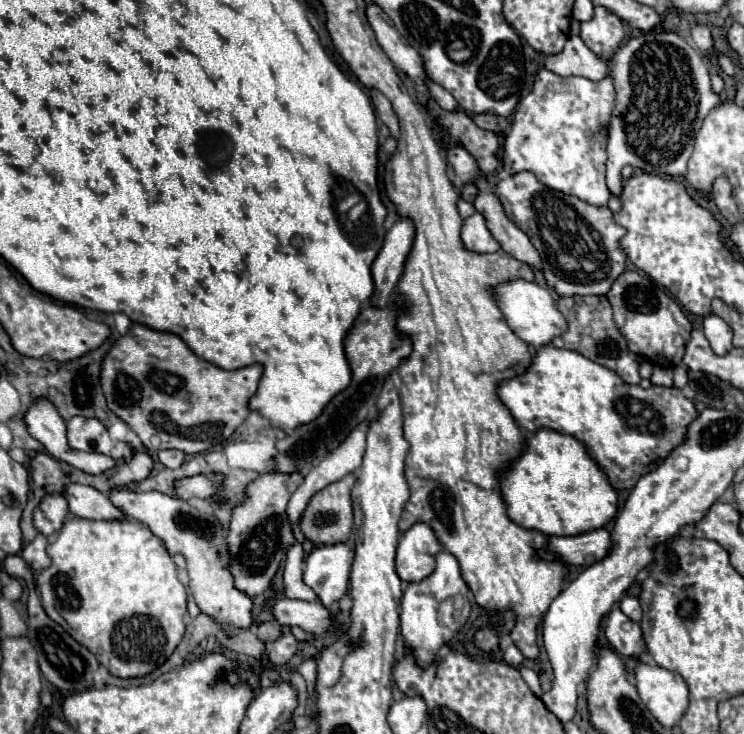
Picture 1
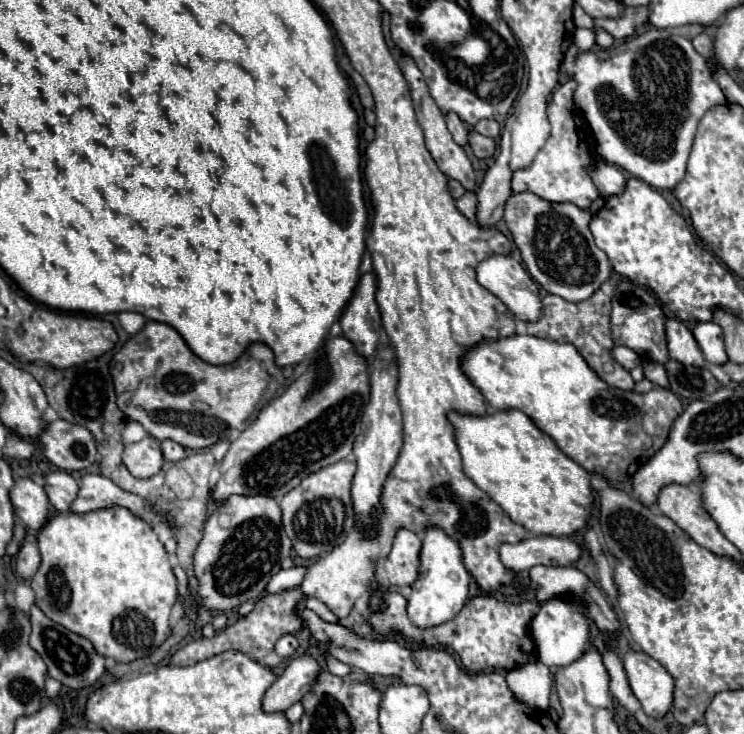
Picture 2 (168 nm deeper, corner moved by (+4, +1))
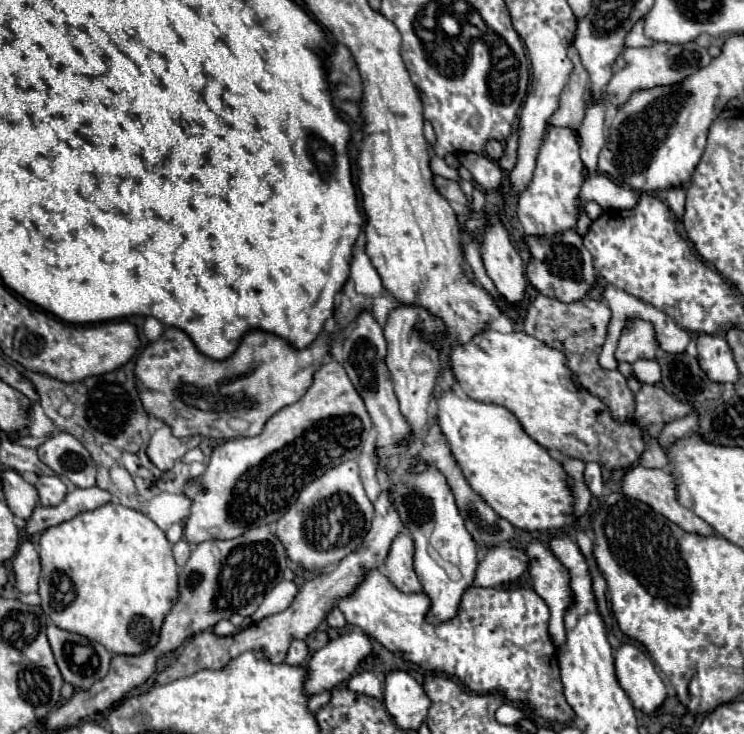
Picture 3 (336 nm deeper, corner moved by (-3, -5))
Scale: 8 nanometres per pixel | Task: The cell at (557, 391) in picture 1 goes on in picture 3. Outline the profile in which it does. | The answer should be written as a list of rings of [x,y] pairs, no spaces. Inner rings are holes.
[[[487,328],[475,334],[467,344],[451,350],[451,370],[459,388],[469,398],[505,406],[545,450],[559,450],[583,462],[599,462],[609,470],[629,468],[645,450],[641,430],[637,432],[633,422],[613,422],[607,406],[577,384],[567,368],[565,354],[525,332],[501,334]]]

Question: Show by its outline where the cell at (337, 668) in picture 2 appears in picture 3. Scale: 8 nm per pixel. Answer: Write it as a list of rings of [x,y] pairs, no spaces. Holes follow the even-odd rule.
[[[359,672],[355,674],[349,682],[347,682],[347,688],[357,692],[357,694],[365,694],[365,696],[371,696],[375,700],[381,700],[383,698],[383,692],[381,692],[381,682],[377,680],[375,674],[371,672]]]

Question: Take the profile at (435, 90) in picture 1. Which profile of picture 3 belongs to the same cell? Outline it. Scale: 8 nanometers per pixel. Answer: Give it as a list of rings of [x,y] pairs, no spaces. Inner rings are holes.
[[[465,154],[461,164],[483,190],[497,190],[501,186],[501,168],[485,154]]]

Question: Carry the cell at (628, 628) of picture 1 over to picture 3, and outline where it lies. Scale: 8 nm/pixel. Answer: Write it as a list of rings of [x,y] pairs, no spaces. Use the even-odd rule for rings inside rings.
[[[539,540],[529,542],[529,548],[525,548],[525,554],[529,558],[527,568],[529,568],[529,574],[533,580],[533,588],[547,602],[547,606],[551,610],[549,634],[551,634],[555,646],[561,646],[565,642],[563,614],[571,604],[569,572]]]

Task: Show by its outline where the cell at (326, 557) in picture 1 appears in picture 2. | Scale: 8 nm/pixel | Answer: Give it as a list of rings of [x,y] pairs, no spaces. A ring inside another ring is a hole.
[[[292,566],[288,570],[280,570],[268,582],[268,586],[266,586],[268,594],[280,594],[280,592],[286,592],[286,590],[292,590],[292,588],[300,588],[306,572],[308,572],[306,566]]]

